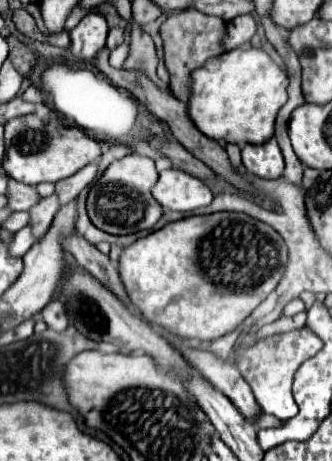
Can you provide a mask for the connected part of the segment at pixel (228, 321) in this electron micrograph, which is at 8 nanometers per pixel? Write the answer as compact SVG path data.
M245 213L191 215L125 247L119 273L143 317L185 339L217 339L237 329L275 291L287 265L287 245L267 223Z

